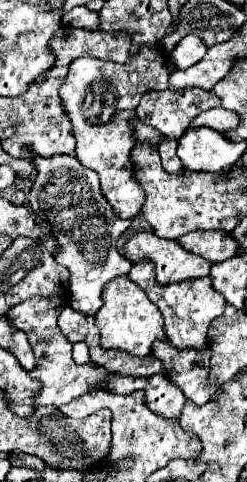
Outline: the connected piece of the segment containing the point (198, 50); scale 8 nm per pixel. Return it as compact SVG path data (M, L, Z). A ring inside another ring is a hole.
M188 35L176 45L174 63L176 63L176 67L186 69L190 65L196 65L204 55L206 55L206 45L202 41L198 41L196 35Z

